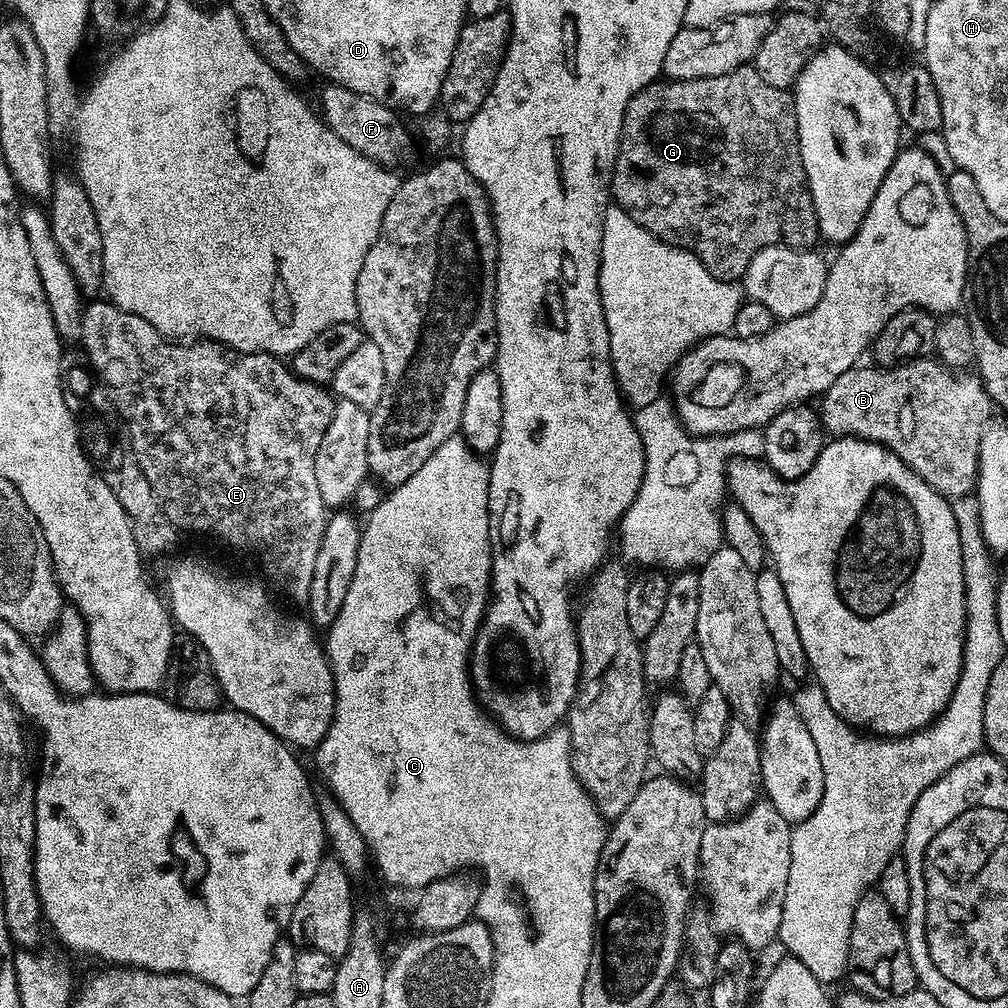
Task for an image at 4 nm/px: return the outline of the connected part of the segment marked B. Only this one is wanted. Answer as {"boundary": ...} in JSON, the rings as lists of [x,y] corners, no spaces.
{"boundary":[[[936,358],[911,360],[897,368],[871,367],[857,366],[846,370],[846,374],[838,374],[819,397],[818,415],[825,433],[832,438],[856,436],[881,444],[902,458],[902,462],[906,462],[906,466],[910,466],[914,474],[938,494],[949,498],[967,496],[964,490],[964,448],[972,438],[976,438],[976,445],[981,446],[981,438],[991,421],[990,414],[994,412],[983,380],[977,373],[950,369]]]}

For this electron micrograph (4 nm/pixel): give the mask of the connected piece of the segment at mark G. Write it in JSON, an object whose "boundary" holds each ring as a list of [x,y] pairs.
{"boundary":[[[751,66],[736,68],[726,74],[718,74],[714,78],[694,78],[693,80],[670,80],[648,85],[639,92],[626,106],[626,114],[620,131],[620,145],[616,155],[616,165],[612,171],[610,185],[611,199],[638,226],[642,226],[651,236],[658,237],[661,242],[671,248],[681,248],[694,254],[702,262],[702,266],[714,278],[736,282],[743,277],[750,266],[754,254],[766,246],[784,244],[787,248],[808,250],[815,240],[821,239],[818,218],[814,210],[812,195],[808,189],[806,170],[802,166],[802,154],[798,142],[798,122],[796,121],[796,106],[793,97],[783,88],[775,88],[758,78],[756,69]]]}

